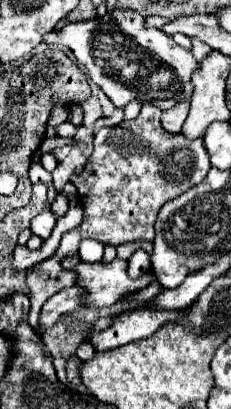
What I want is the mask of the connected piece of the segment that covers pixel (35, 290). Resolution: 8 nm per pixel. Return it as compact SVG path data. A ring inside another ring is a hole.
M144 104L140 114L134 120L124 122L124 126L110 126L110 128L98 130L94 134L94 154L88 158L82 174L70 176L70 182L78 188L78 198L80 198L80 204L84 208L84 220L82 220L80 228L68 230L62 236L58 252L48 262L42 262L34 272L28 272L28 276L26 276L26 282L28 282L30 292L32 292L32 296L30 296L30 302L32 302L30 326L36 330L40 338L42 338L42 332L38 330L38 326L40 326L38 320L40 320L42 304L52 294L56 294L58 290L73 286L76 282L76 274L69 273L69 271L62 268L60 260L66 258L66 256L76 254L80 240L94 238L94 240L98 240L102 244L112 244L112 246L118 246L118 244L124 244L124 242L130 242L130 240L138 240L138 238L140 240L154 240L154 222L156 222L158 210L168 200L172 200L172 198L180 196L182 192L186 192L188 188L200 184L206 178L208 170L212 168L210 160L208 160L208 152L206 152L202 140L188 140L182 134L166 132L160 126L160 116L162 116L160 108L154 108L152 104Z

